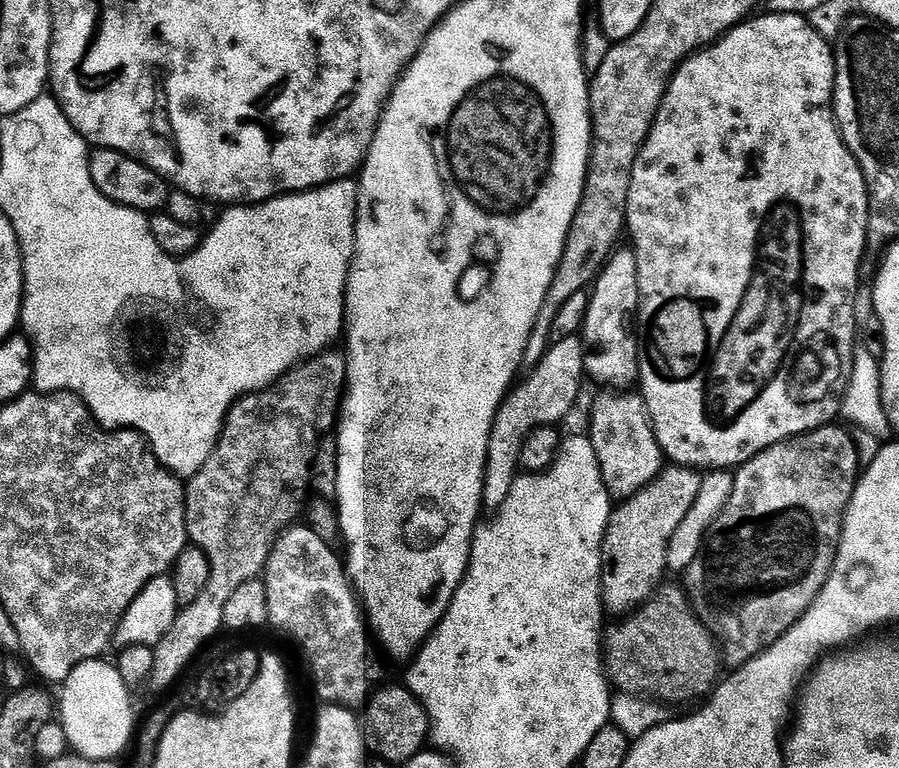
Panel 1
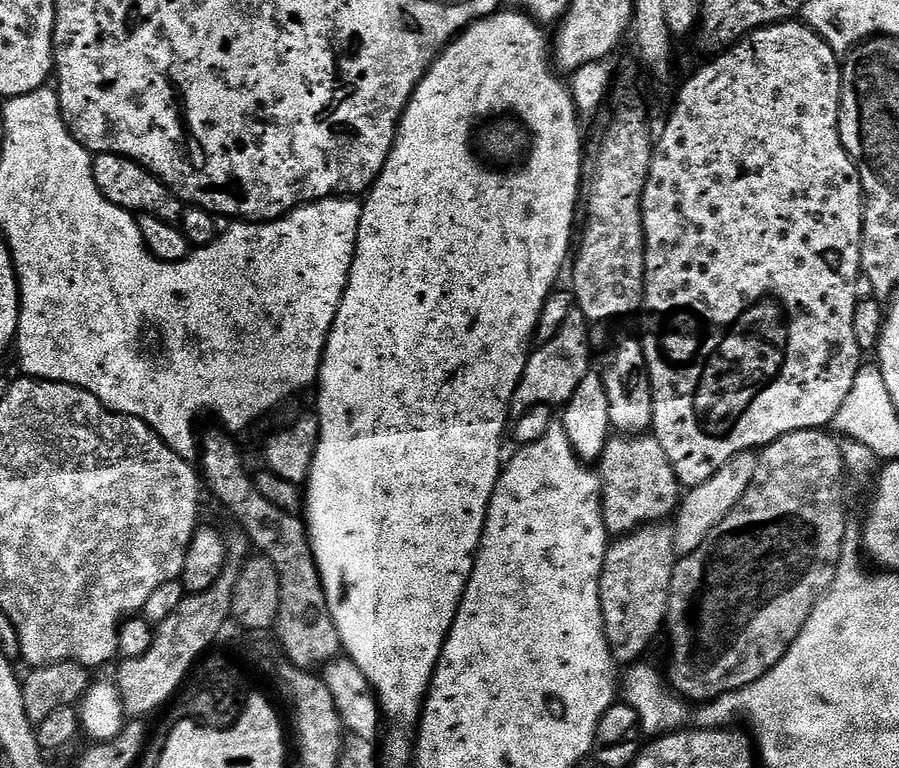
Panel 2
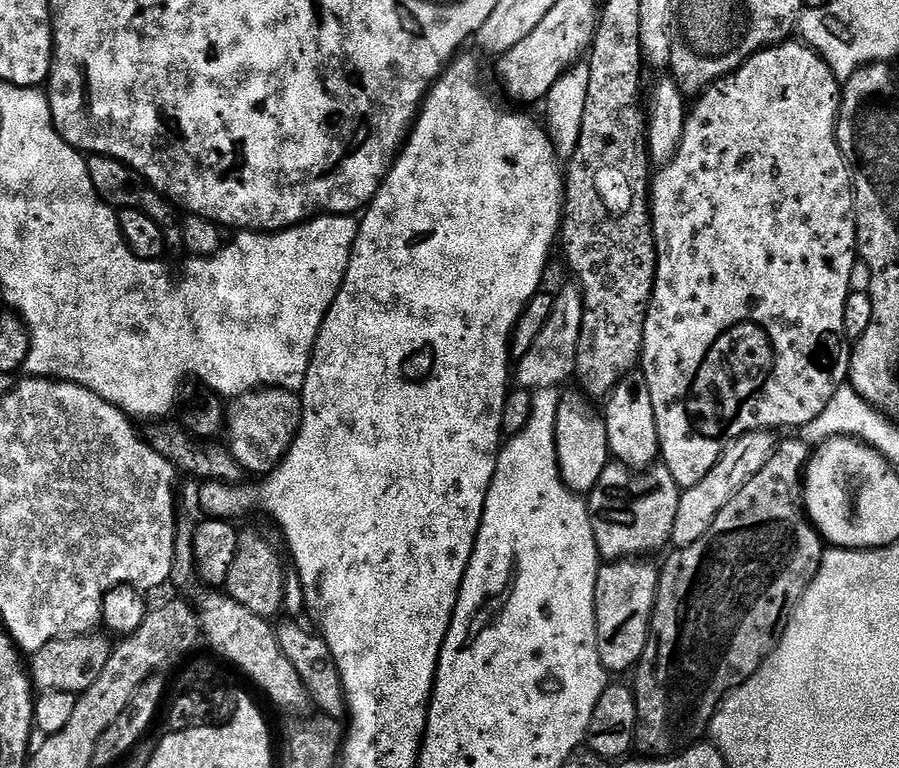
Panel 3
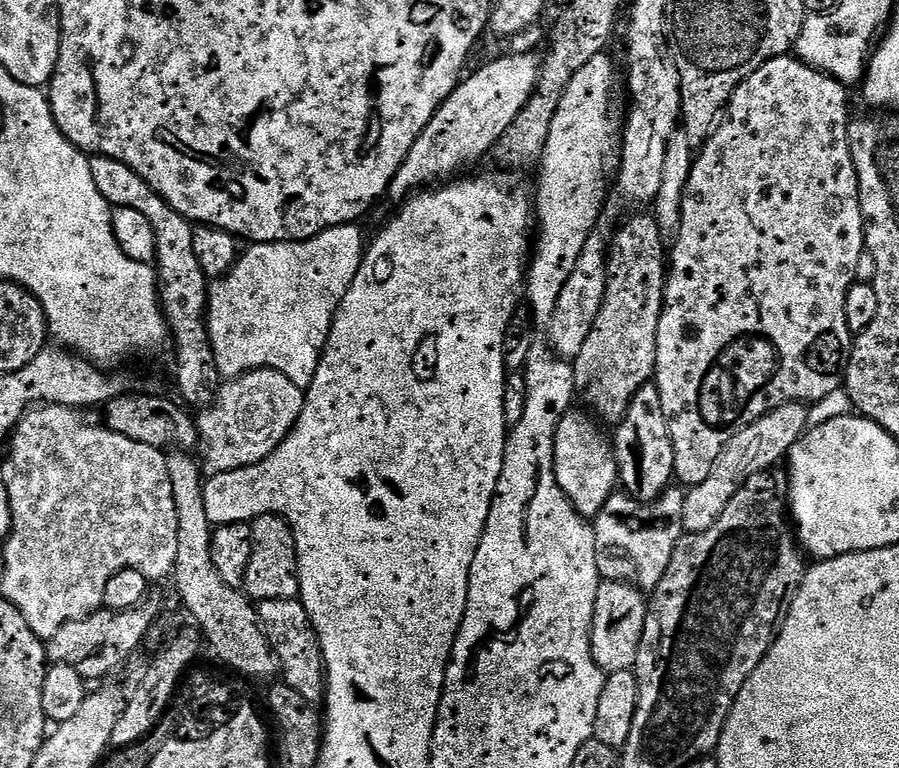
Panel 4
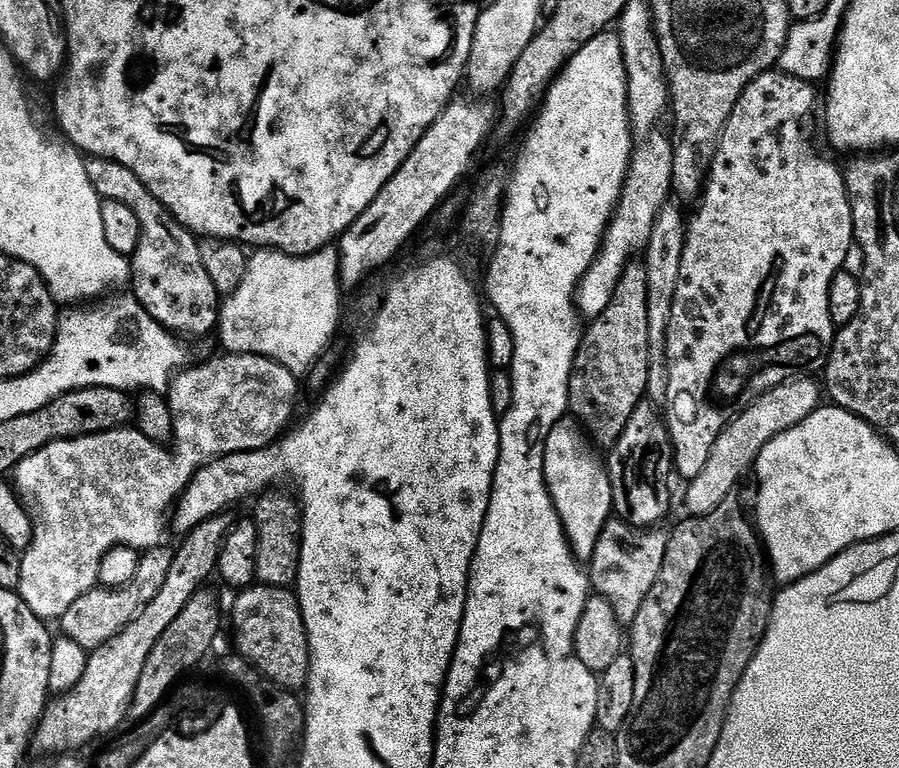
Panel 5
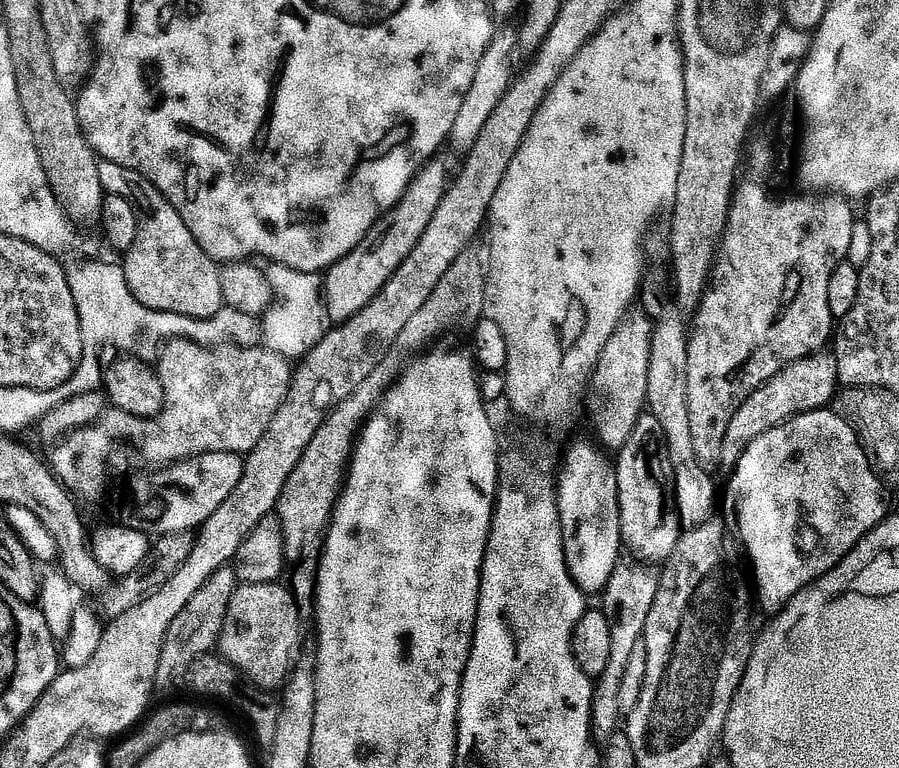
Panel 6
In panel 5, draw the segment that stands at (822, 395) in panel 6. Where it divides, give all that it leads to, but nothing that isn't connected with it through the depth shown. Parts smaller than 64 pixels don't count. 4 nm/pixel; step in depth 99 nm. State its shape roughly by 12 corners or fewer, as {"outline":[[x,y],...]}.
{"outline":[[793,378],[747,405],[687,485],[692,516],[718,510],[778,434],[821,407]]}

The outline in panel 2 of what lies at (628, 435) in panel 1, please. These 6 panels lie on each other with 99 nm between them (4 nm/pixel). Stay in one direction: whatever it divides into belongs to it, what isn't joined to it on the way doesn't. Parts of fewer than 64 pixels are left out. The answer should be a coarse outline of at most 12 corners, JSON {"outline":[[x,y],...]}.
{"outline":[[652,434],[600,455],[604,527],[616,538],[671,517],[682,485]]}

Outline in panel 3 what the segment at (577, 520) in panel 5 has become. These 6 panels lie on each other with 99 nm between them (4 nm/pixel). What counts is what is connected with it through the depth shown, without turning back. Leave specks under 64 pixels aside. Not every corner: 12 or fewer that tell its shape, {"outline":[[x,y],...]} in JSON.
{"outline":[[565,391],[558,406],[560,476],[591,493],[610,463],[593,397]]}

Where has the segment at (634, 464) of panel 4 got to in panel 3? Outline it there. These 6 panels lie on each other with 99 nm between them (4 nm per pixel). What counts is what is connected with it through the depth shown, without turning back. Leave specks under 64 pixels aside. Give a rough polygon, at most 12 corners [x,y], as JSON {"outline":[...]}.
{"outline":[[643,371],[623,376],[602,415],[609,453],[647,470],[660,456]]}

